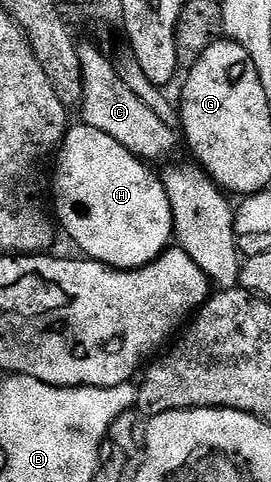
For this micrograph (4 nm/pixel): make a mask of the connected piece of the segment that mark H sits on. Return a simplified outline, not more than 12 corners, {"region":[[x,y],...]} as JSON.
{"region":[[84,122],[51,176],[84,255],[136,270],[170,247],[160,175]]}

